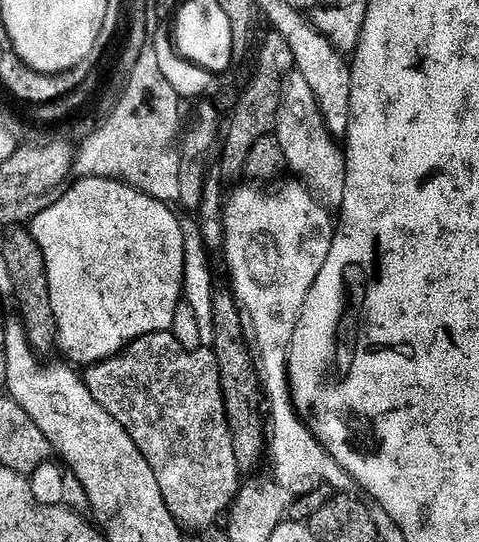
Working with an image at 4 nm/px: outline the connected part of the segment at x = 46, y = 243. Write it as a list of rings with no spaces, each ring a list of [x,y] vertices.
[[[82,176],[79,182],[71,188],[67,194],[57,195],[53,199],[50,207],[46,207],[28,223],[30,230],[29,237],[38,245],[42,252],[42,261],[44,263],[44,273],[47,280],[47,288],[50,290],[50,300],[52,312],[58,325],[57,345],[74,358],[79,358],[82,364],[93,364],[101,362],[104,358],[110,358],[117,354],[127,344],[134,341],[135,338],[160,332],[161,330],[170,330],[173,322],[178,318],[178,305],[181,307],[184,302],[184,283],[186,280],[186,264],[188,254],[182,251],[182,226],[178,223],[178,218],[173,214],[171,207],[164,202],[158,202],[156,199],[148,197],[139,190],[127,185],[117,178],[93,178]]]

